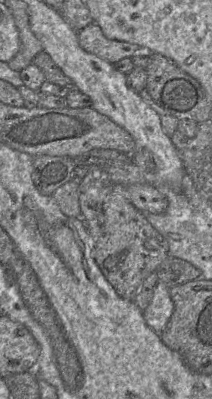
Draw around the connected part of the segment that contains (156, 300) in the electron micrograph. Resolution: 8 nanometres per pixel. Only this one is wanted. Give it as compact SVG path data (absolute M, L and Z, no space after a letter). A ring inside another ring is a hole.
M158 281L153 297L143 311L143 316L147 325L156 333L160 334L166 327L174 310L174 303L170 296L170 287Z

